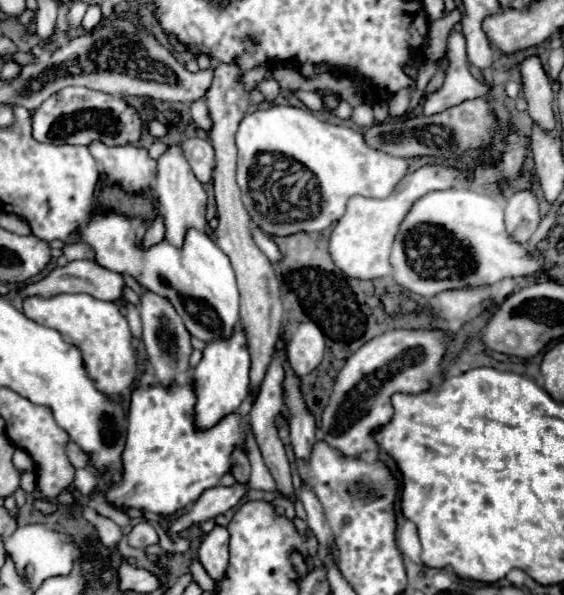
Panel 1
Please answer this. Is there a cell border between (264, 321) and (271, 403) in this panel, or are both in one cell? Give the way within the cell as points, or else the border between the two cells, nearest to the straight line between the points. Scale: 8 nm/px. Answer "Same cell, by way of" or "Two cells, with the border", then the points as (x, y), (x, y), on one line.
Two cells, with the border (256, 392), (265, 377), (266, 369), (270, 364), (270, 357), (272, 357), (274, 352), (274, 343), (280, 335)

